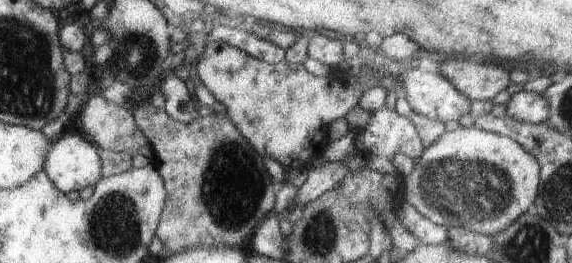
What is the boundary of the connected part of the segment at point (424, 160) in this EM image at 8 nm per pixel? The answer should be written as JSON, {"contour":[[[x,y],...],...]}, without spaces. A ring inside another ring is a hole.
{"contour":[[[458,126],[453,131],[444,131],[413,161],[412,170],[404,177],[404,201],[410,203],[422,217],[436,225],[460,225],[476,233],[492,235],[504,229],[516,216],[526,212],[535,198],[539,182],[539,165],[518,143],[509,137],[492,132]]]}

